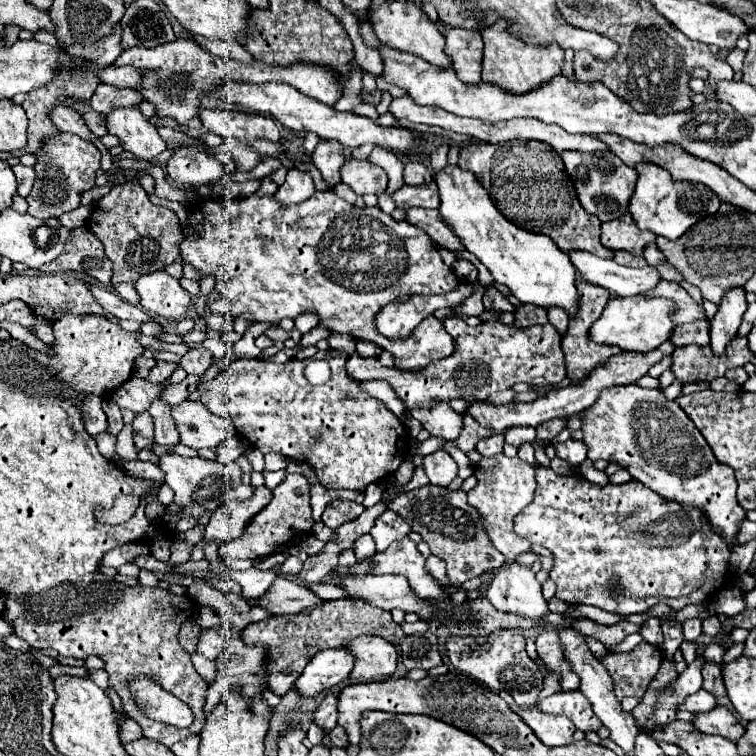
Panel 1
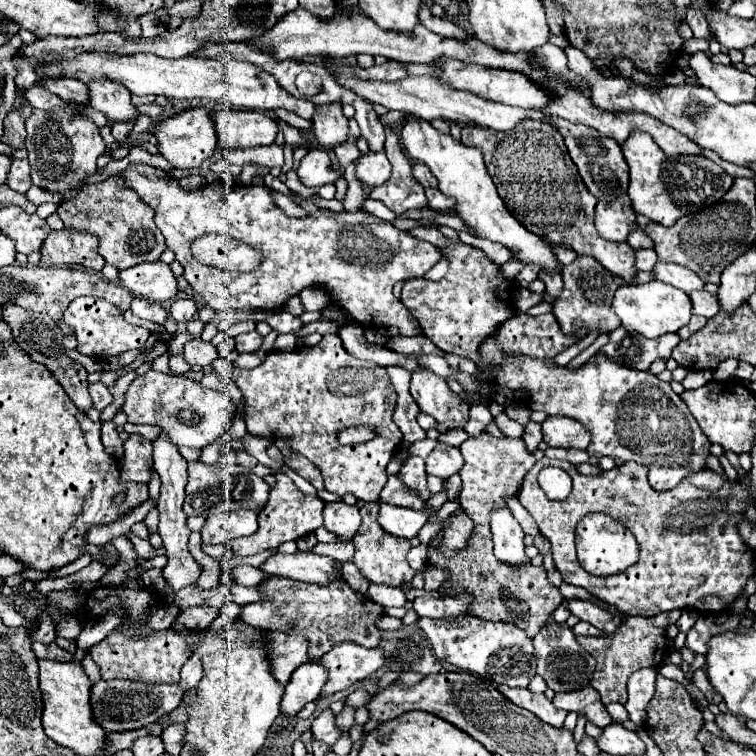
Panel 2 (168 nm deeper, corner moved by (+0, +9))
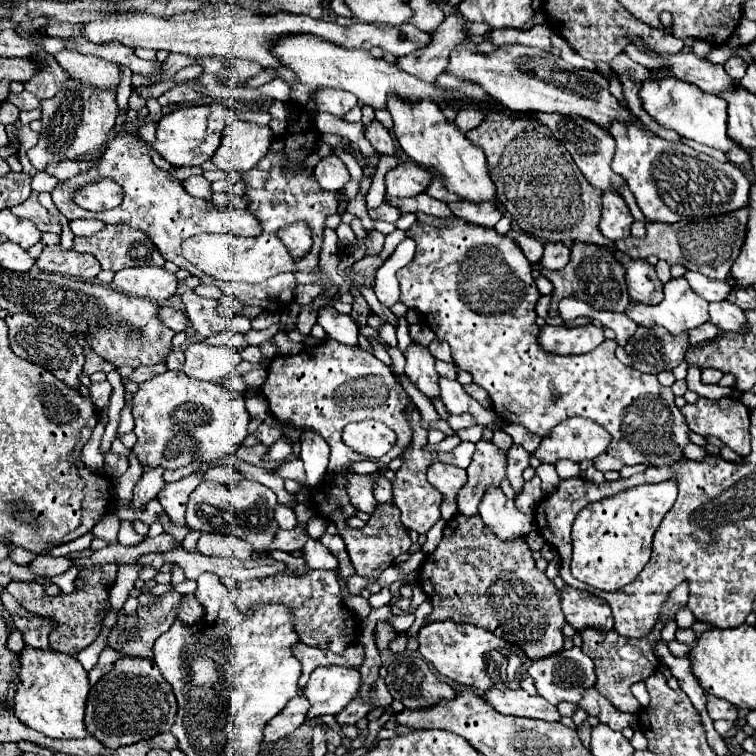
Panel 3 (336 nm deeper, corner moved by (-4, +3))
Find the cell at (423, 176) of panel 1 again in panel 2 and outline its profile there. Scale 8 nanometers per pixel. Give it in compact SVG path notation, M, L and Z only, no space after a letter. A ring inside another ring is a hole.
M416 162L416 164L412 166L412 174L414 174L414 178L416 178L422 186L438 186L438 182L436 182L436 178L432 176L432 172L428 170L428 166L424 166L424 164L420 164L420 162Z

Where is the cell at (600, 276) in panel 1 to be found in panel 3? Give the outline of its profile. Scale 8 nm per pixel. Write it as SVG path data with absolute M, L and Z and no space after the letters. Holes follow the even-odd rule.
M688 272L684 278L692 284L694 292L700 294L700 296L704 296L708 302L728 300L730 292L734 290L732 284L722 282L722 280L710 280L710 278L706 278L704 274L700 274L700 272Z

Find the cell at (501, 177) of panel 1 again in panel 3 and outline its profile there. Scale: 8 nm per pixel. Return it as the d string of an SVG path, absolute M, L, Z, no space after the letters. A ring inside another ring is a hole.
M490 108L484 122L466 132L466 136L484 150L488 174L496 186L496 198L504 212L518 224L520 232L530 234L540 242L572 244L582 240L612 248L614 256L622 260L626 268L630 298L648 306L660 304L664 298L664 284L658 280L654 266L650 266L646 260L628 258L614 246L612 240L600 234L600 188L592 188L592 184L588 184L564 144L550 132L550 128L540 126L536 118L512 116L506 110Z

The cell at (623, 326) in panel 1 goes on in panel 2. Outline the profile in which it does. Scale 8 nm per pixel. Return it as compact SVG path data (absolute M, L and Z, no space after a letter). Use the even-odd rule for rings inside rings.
M656 280L642 286L628 284L618 288L612 300L612 310L616 312L616 316L620 318L626 330L642 334L644 338L658 338L668 332L678 332L682 326L690 322L690 316L692 316L690 298L682 290L676 290L674 286L656 282Z

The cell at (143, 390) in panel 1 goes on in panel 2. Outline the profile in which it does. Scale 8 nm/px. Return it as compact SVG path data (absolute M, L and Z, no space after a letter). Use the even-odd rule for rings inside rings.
M150 370L130 384L126 392L124 412L128 416L128 422L132 424L158 424L164 432L168 432L170 440L176 446L204 448L230 428L234 404L222 392L204 388L200 386L200 382Z

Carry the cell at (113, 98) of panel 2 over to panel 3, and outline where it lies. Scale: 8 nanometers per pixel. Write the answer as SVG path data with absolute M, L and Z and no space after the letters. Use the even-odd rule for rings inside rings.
M64 48L54 58L76 80L90 82L98 88L116 88L120 84L120 68L114 62L76 52L76 48Z

